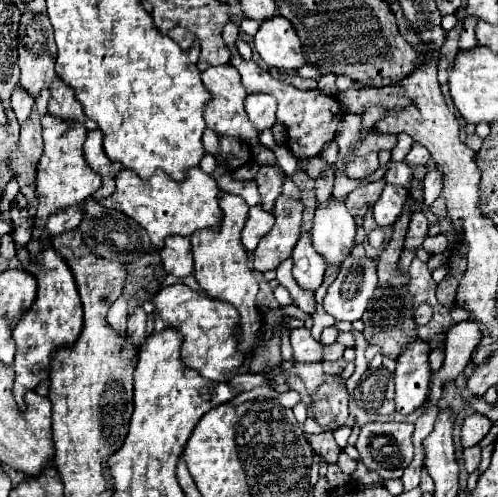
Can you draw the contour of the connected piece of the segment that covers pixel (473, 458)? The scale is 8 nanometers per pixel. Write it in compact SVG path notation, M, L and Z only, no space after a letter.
M473 445L473 447L465 449L463 455L465 455L465 469L469 473L477 471L479 469L479 463L481 463L481 447L479 445Z

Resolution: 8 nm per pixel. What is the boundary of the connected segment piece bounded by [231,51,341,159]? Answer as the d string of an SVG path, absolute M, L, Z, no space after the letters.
M239 51L231 53L231 65L237 67L241 81L245 85L245 89L257 91L257 93L271 93L277 99L277 121L281 125L285 125L287 135L289 135L289 149L293 151L293 155L297 159L305 159L305 157L315 157L321 153L323 145L329 143L335 133L337 133L337 125L341 121L341 105L333 95L327 95L319 89L313 91L301 91L281 79L273 79L267 71L263 71L255 61L243 61Z

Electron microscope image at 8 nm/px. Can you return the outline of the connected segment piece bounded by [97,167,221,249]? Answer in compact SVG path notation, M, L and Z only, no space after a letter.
M191 167L183 183L173 181L163 171L153 173L149 179L141 179L131 169L121 169L115 177L113 195L97 200L108 209L117 209L127 217L135 219L151 237L151 243L161 249L167 235L185 235L189 237L197 229L219 227L221 209L219 209L219 187L215 179L203 173L199 167Z

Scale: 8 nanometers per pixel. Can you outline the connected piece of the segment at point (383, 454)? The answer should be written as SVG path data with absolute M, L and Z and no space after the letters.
M367 423L361 427L357 439L357 451L363 463L379 473L383 479L401 479L403 471L409 467L413 459L413 441L411 435L415 431L413 423Z

